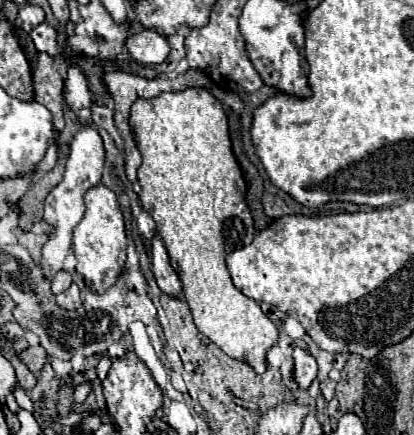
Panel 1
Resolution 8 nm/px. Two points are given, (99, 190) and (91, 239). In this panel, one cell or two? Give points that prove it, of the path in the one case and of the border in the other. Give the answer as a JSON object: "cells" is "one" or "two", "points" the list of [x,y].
{"cells":"one","points":[[95,221]]}

